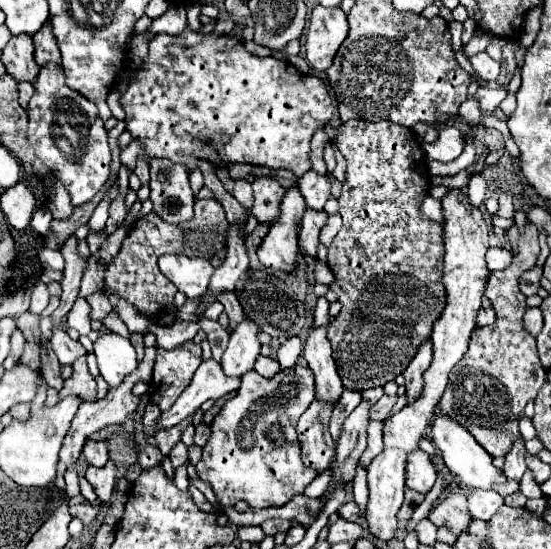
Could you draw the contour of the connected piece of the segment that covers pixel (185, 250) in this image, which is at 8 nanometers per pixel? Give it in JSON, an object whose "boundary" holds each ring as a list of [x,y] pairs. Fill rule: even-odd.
{"boundary":[[[197,200],[195,216],[181,224],[167,224],[155,212],[139,218],[127,232],[121,250],[105,268],[105,290],[111,290],[115,296],[127,300],[139,314],[153,316],[161,310],[173,308],[175,294],[179,292],[173,282],[169,282],[157,266],[157,258],[163,254],[185,254],[189,258],[211,260],[227,240],[229,222],[225,218],[223,206],[213,200]]]}

